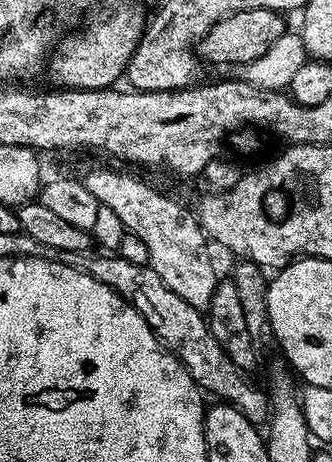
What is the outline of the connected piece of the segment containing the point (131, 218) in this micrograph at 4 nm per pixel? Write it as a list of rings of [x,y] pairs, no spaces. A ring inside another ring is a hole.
[[[96,167],[82,175],[86,189],[96,198],[97,203],[109,207],[118,217],[129,235],[136,235],[146,245],[148,263],[166,281],[166,285],[182,301],[201,309],[207,308],[210,297],[218,282],[212,259],[208,256],[209,240],[200,229],[200,220],[176,199],[163,195],[136,175],[124,171],[111,171],[108,167]]]

